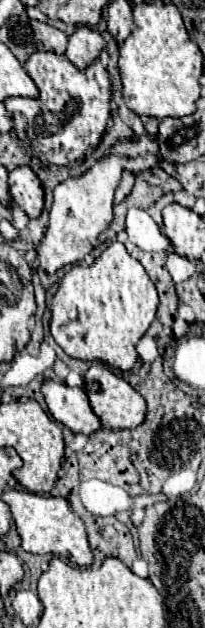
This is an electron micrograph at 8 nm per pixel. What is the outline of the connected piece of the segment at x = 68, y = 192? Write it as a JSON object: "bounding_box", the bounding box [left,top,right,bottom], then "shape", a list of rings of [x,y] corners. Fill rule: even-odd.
{"bounding_box":[35,137,159,273],"shape":[[[141,137],[137,143],[121,141],[111,151],[109,157],[99,159],[85,175],[77,179],[67,179],[53,189],[53,207],[49,211],[49,225],[45,237],[35,245],[39,269],[45,273],[55,273],[65,265],[75,265],[87,253],[91,253],[97,237],[109,227],[113,221],[113,193],[121,181],[121,171],[129,169],[133,173],[151,169],[159,163],[157,157],[157,141],[155,137]]]}

